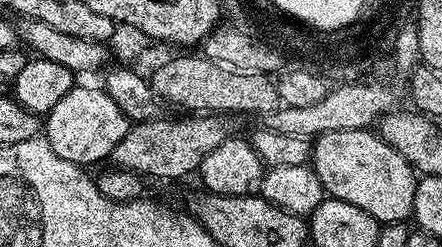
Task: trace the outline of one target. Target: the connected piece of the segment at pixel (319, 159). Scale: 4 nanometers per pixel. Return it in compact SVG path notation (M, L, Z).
M371 128L330 131L315 138L310 149L310 164L328 197L354 203L354 207L362 207L366 215L374 215L381 223L408 221L412 217L417 170Z

